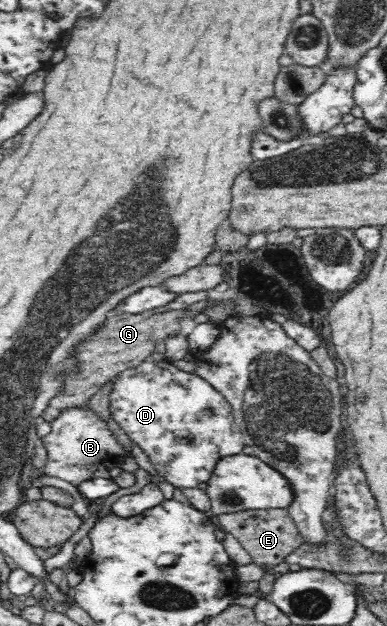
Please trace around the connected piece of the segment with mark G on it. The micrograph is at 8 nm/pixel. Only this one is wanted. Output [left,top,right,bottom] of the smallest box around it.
[41,297,240,422]

